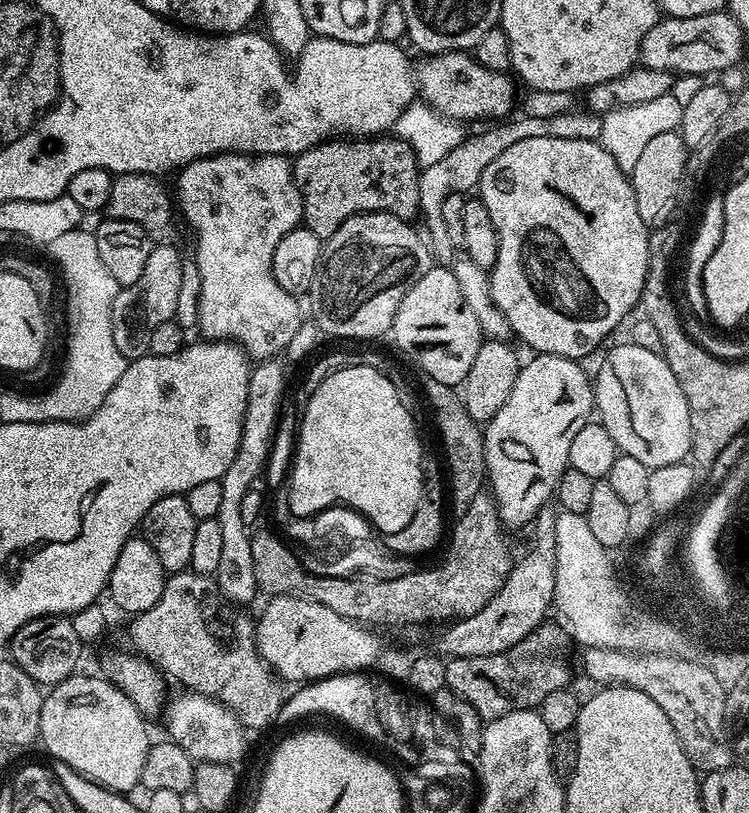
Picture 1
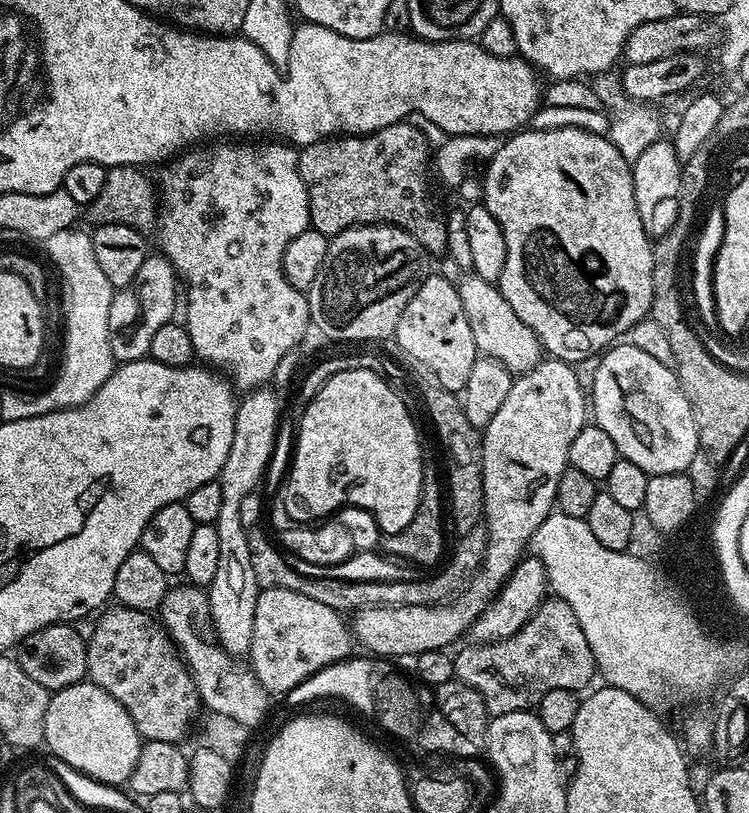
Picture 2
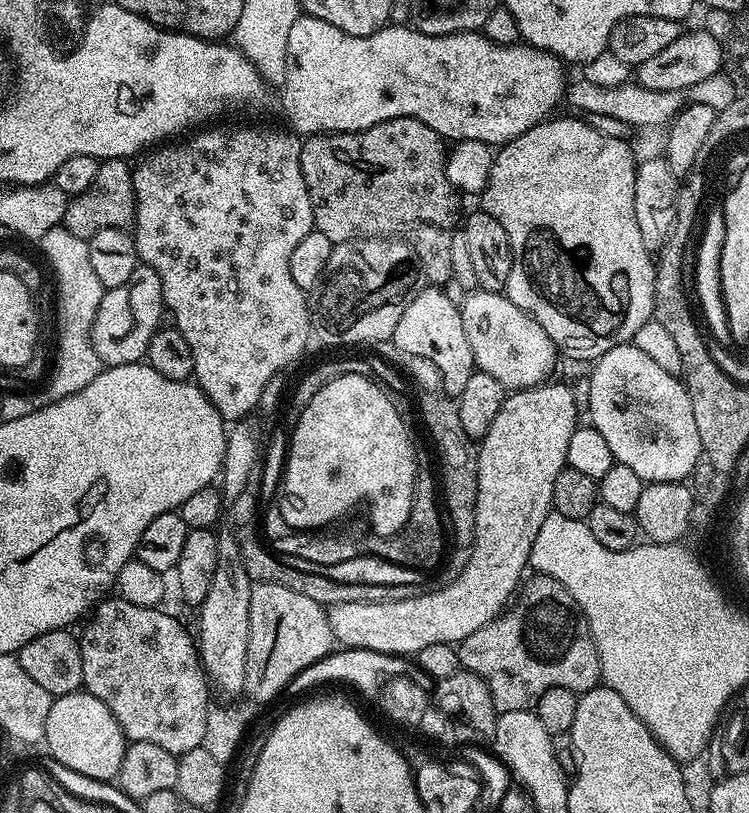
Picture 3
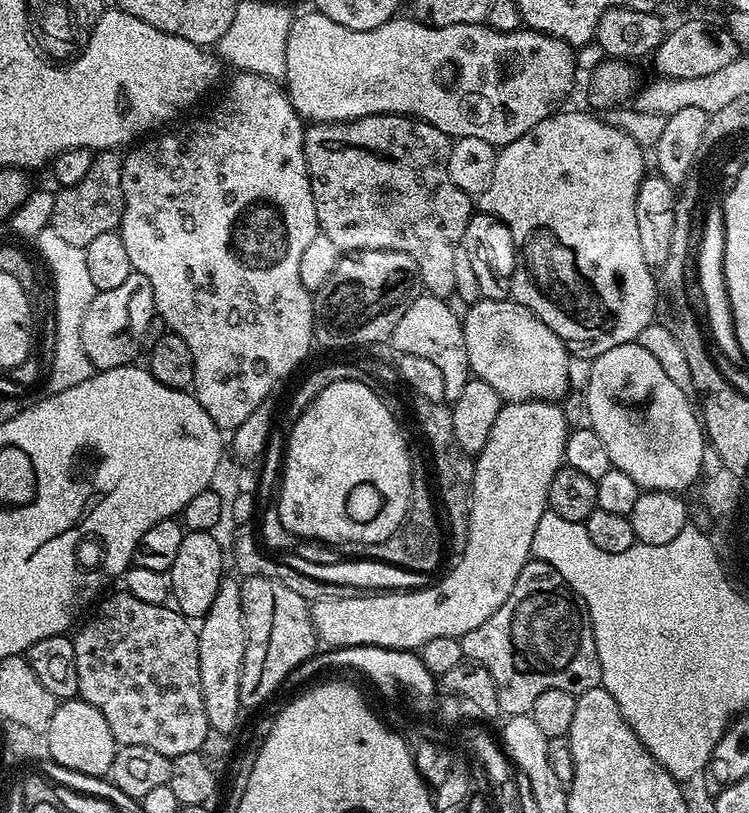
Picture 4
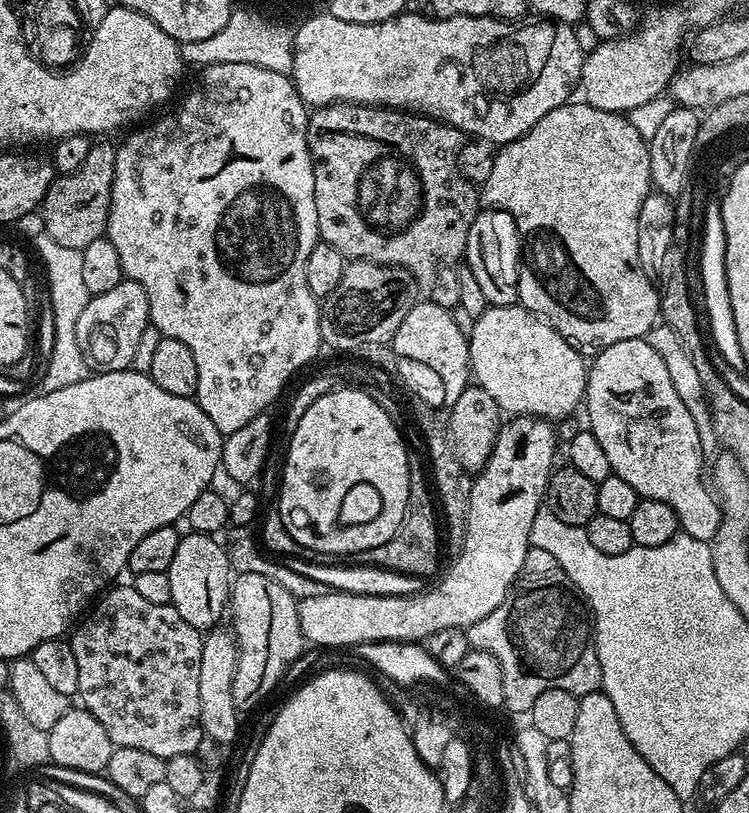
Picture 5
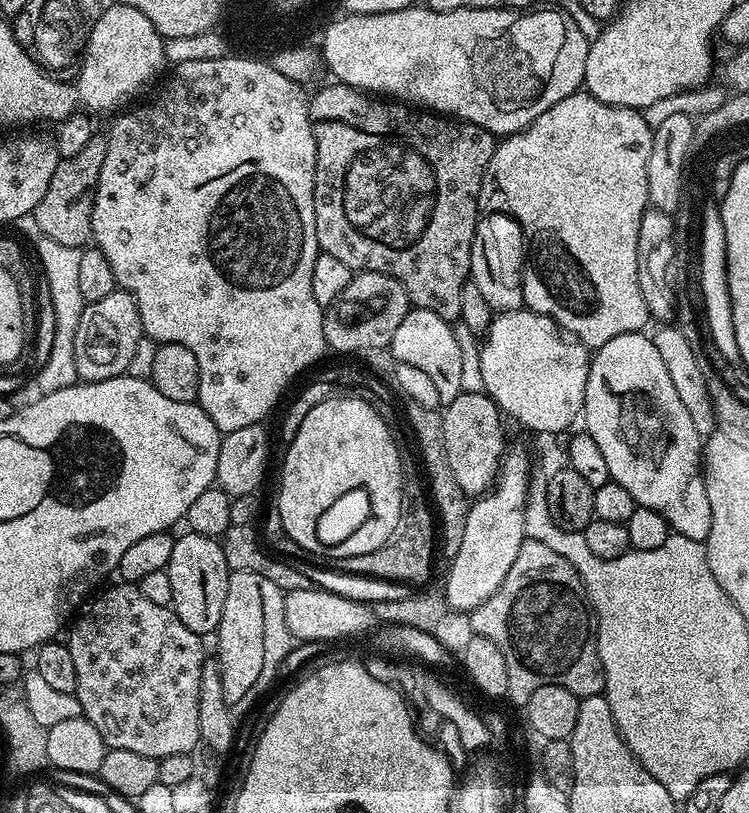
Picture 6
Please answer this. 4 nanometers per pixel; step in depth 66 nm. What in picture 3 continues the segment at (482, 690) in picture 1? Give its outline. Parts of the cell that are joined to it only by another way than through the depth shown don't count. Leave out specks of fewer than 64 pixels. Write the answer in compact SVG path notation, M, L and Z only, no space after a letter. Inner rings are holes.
M539 574L533 577L532 581L529 579L519 589L518 599L507 611L491 620L486 626L482 626L482 630L474 630L470 638L455 645L461 669L478 674L478 678L486 682L490 690L490 698L494 698L497 713L526 712L536 705L538 698L542 698L546 690L565 688L583 694L597 687L602 680L596 643L588 619L578 606L574 594L570 594L570 590L566 590L566 586L562 586L562 582L554 578Z

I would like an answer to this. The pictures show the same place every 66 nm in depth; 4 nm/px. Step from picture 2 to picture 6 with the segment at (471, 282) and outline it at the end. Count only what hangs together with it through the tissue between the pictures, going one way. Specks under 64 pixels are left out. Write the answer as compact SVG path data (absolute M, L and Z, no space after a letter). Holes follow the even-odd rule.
M527 310L493 315L488 331L482 337L480 362L484 391L509 421L517 420L522 427L529 428L532 432L553 434L569 431L573 427L571 424L581 419L590 352L579 340L565 335L560 325L555 324L548 316L540 316Z

